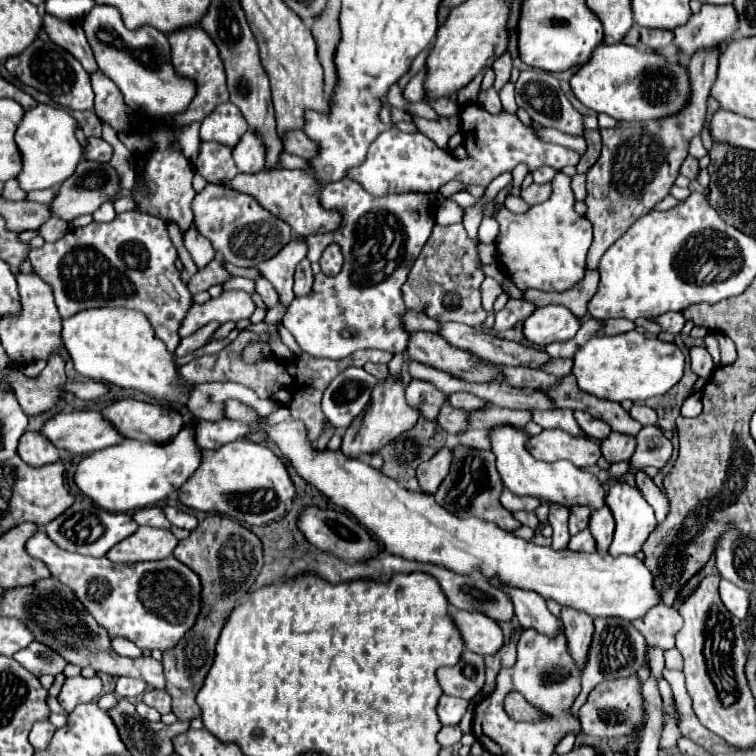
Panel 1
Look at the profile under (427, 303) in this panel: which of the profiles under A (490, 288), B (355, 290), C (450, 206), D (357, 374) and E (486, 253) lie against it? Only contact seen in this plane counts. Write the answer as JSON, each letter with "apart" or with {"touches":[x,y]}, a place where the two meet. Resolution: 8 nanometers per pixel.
{"A":{"touches":[480,296]},"B":{"touches":[410,267]},"C":{"touches":[449,224]},"D":"apart","E":{"touches":[477,252]}}

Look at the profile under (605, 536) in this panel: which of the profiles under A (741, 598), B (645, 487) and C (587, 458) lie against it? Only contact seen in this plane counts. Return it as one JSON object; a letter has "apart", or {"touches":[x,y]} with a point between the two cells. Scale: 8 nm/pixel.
{"A":"apart","B":"apart","C":"apart"}

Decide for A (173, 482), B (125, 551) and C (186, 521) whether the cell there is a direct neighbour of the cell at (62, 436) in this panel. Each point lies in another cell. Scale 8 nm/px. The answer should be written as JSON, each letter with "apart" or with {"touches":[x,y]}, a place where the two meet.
{"A":{"touches":[104,447]},"B":"apart","C":"apart"}

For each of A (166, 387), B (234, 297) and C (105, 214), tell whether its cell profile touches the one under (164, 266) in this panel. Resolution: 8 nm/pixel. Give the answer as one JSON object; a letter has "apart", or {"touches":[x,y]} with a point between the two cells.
{"A":{"touches":[131,309]},"B":{"touches":[183,320]},"C":{"touches":[104,221]}}

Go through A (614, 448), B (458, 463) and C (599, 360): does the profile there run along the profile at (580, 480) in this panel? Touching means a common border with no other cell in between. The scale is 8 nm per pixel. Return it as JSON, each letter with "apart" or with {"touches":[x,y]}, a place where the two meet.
{"A":"apart","B":{"touches":[503,482]},"C":"apart"}

